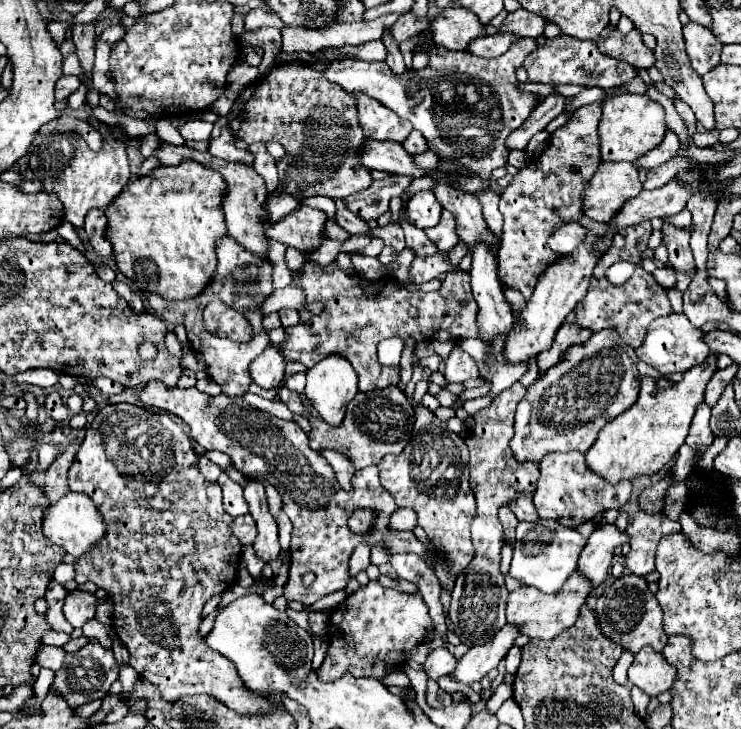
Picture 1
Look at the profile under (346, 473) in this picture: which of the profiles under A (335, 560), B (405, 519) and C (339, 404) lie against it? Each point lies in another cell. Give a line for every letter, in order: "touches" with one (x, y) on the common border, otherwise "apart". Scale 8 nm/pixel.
A: touches (335, 475)
B: apart
C: apart

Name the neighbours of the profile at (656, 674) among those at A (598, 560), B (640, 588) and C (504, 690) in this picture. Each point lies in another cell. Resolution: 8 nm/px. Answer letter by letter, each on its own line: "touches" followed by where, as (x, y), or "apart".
A: apart
B: touches (650, 648)
C: apart

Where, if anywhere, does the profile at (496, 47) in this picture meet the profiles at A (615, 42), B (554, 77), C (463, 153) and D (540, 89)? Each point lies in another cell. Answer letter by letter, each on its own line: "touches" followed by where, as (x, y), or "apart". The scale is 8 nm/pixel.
A: apart
B: apart
C: touches (492, 56)
D: apart

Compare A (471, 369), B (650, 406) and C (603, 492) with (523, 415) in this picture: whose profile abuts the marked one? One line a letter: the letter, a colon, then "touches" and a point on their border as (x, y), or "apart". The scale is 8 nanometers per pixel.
A: apart
B: touches (619, 414)
C: touches (562, 452)

